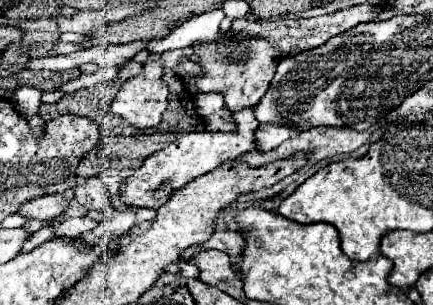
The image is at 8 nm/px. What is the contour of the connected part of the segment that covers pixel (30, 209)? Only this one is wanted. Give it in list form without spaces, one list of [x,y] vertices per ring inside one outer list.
[[[49,195],[49,197],[39,197],[33,201],[25,201],[17,213],[23,215],[25,219],[39,219],[39,221],[51,221],[59,217],[67,207],[67,201],[63,195]]]

